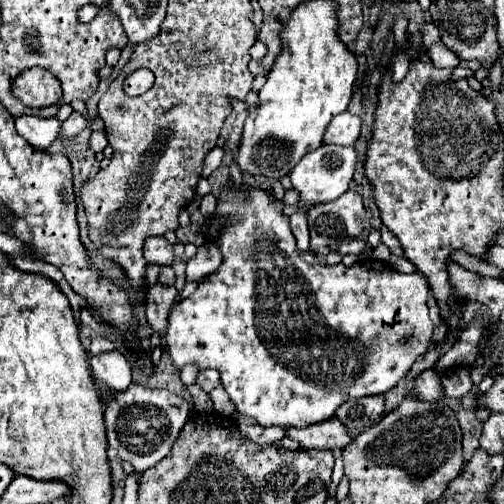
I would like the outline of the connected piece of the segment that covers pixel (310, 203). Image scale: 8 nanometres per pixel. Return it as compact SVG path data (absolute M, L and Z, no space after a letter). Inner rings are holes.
M322 144L322 148L318 148L318 152L310 152L310 156L304 156L294 172L290 174L292 180L292 188L300 194L300 208L298 212L294 212L290 216L290 227L296 236L298 248L300 250L308 250L308 242L310 242L310 234L308 230L307 213L310 208L314 208L316 204L324 204L324 202L332 202L338 196L342 196L348 190L348 184L352 180L352 174L356 170L356 152L354 148L342 148L342 146L330 146L330 144Z

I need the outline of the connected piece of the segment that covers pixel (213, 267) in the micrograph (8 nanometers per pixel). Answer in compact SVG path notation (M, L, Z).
M206 242L204 246L198 248L198 254L188 260L186 264L186 274L188 274L188 282L192 280L200 280L206 274L212 274L218 270L222 258L220 258L220 250L216 244Z

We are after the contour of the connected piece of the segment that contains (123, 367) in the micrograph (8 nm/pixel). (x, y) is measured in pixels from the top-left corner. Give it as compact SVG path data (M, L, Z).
M118 350L102 352L90 360L92 378L102 396L110 392L124 392L132 384L132 368Z

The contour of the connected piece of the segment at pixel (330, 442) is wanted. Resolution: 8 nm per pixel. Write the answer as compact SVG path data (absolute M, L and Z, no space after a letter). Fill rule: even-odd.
M338 418L324 420L322 424L312 424L310 428L288 428L288 438L300 442L302 448L334 450L350 444L350 436Z

